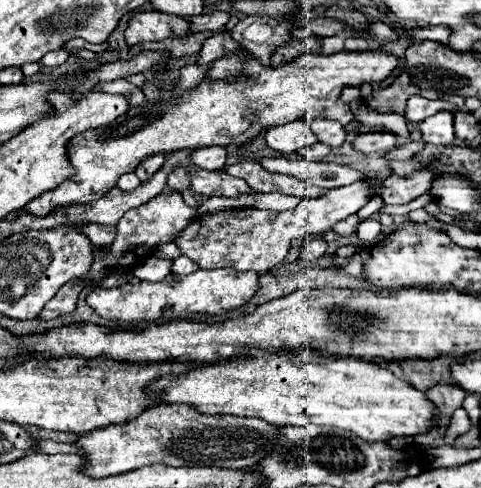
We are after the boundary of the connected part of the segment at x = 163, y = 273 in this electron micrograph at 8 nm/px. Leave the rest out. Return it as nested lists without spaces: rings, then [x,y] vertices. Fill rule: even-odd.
[[[149,257],[141,265],[135,267],[135,277],[143,281],[163,281],[171,273],[171,261],[169,259],[159,259],[159,257]]]

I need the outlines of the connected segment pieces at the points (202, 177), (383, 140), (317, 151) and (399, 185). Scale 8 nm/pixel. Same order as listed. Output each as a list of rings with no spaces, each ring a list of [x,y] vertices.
[[[189,165],[189,179],[191,179],[191,189],[201,195],[209,197],[235,197],[239,193],[253,193],[251,187],[237,179],[237,183],[231,183],[231,177],[223,171],[205,171],[205,169],[191,169]]]
[[[367,131],[355,135],[351,145],[361,153],[385,153],[395,147],[395,135],[389,131]]]
[[[313,143],[313,145],[309,145],[309,147],[303,147],[303,149],[299,151],[299,155],[307,157],[307,159],[311,159],[311,161],[321,161],[329,151],[331,151],[331,149],[329,149],[327,145],[323,145],[323,143]]]
[[[417,171],[411,177],[391,175],[379,187],[379,195],[389,205],[405,205],[417,199],[421,193],[425,193],[431,187],[431,181],[433,181],[433,175],[429,171]]]

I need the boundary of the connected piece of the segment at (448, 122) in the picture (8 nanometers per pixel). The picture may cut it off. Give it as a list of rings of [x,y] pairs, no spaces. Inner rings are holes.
[[[439,111],[425,121],[419,123],[419,129],[423,133],[423,141],[437,145],[437,147],[447,147],[455,141],[453,133],[453,113],[451,111]]]

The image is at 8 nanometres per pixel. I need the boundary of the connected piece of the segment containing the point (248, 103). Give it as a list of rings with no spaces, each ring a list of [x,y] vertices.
[[[217,33],[209,37],[197,57],[197,63],[209,67],[213,61],[225,55],[237,55],[243,59],[243,77],[231,81],[211,81],[209,77],[203,77],[203,81],[197,87],[187,89],[183,97],[161,97],[155,103],[145,101],[141,107],[129,107],[127,113],[111,125],[75,135],[67,145],[67,157],[75,173],[53,191],[41,193],[35,197],[35,201],[29,201],[21,211],[35,217],[45,217],[59,207],[97,201],[117,185],[121,175],[135,171],[141,161],[157,153],[169,155],[181,149],[245,145],[263,129],[301,117],[333,119],[341,125],[347,125],[355,117],[349,105],[341,101],[341,91],[345,87],[361,87],[363,83],[381,83],[399,65],[399,59],[393,53],[367,49],[339,51],[333,55],[303,53],[279,67],[265,67],[237,41],[233,41],[231,33]]]

